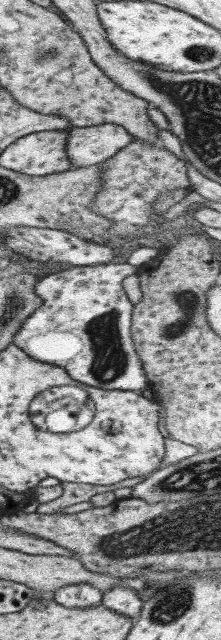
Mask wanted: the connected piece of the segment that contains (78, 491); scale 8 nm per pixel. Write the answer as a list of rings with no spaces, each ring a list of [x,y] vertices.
[[[146,474],[141,477],[133,477],[128,479],[122,479],[118,483],[112,485],[96,485],[91,483],[65,483],[60,482],[62,487],[61,495],[50,501],[50,503],[39,504],[36,507],[35,513],[38,514],[57,514],[61,509],[69,507],[71,505],[89,502],[92,495],[96,493],[104,493],[104,491],[114,491],[120,487],[133,487],[138,482],[142,482],[150,474]]]

